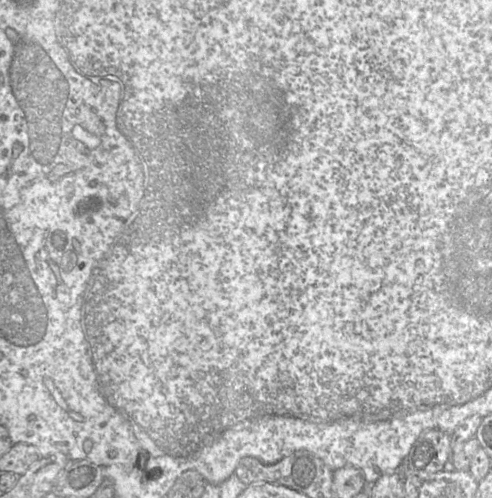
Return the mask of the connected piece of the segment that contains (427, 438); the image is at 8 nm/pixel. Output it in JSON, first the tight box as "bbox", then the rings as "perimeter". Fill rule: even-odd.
{"bbox":[406,429,455,480],"perimeter":[[[439,429],[425,431],[406,456],[409,475],[427,480],[442,470],[455,470],[451,466],[451,435]]]}

